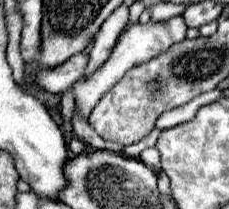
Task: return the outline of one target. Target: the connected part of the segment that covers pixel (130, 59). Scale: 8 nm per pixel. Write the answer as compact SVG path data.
M173 17L173 19L167 19L167 21L161 21L161 23L153 23L149 21L147 25L141 25L141 23L135 23L135 25L129 25L123 35L119 37L117 41L117 47L113 49L111 57L87 79L87 81L77 81L73 85L75 89L75 103L77 103L77 111L83 113L83 117L89 117L89 113L93 111L95 103L101 99L103 93L107 93L115 81L119 81L127 69L139 65L139 63L145 63L147 59L153 59L157 57L159 53L165 53L171 45L175 43L181 43L185 39L185 33L187 33L187 25L183 21L183 17Z

